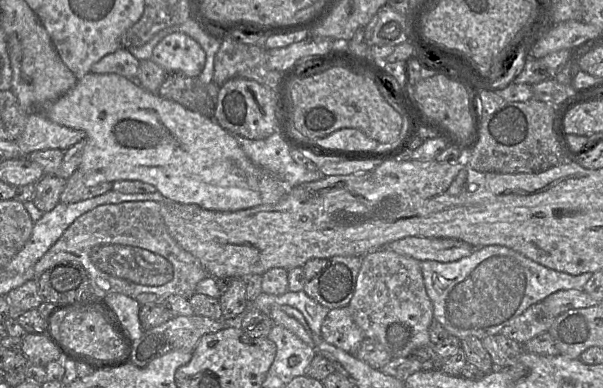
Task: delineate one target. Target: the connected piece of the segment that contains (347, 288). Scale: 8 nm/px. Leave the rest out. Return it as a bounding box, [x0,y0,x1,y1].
[303,256,361,309]

